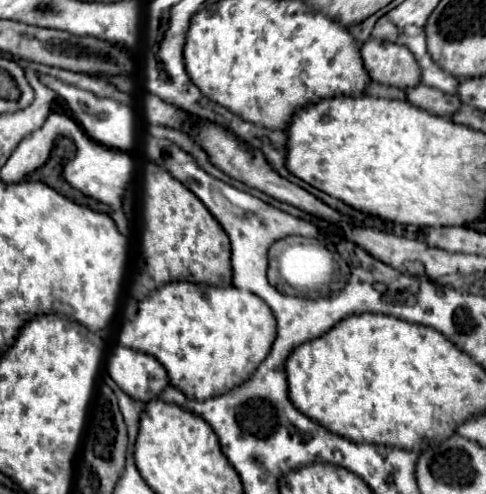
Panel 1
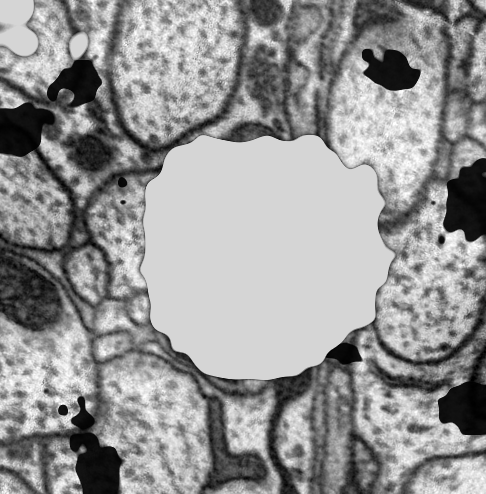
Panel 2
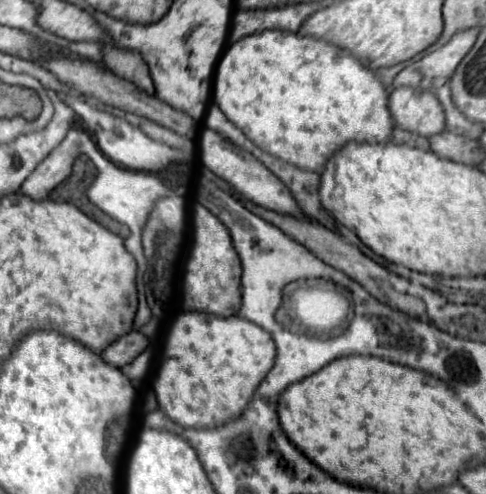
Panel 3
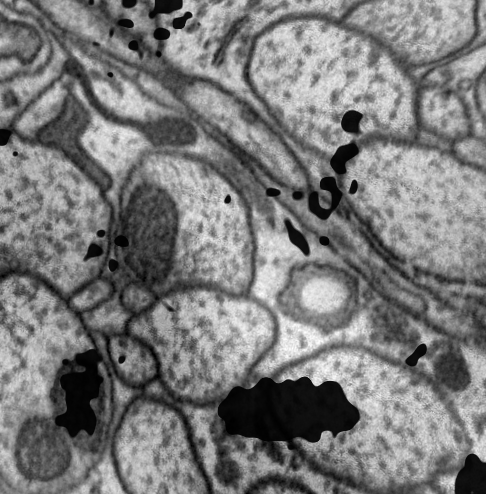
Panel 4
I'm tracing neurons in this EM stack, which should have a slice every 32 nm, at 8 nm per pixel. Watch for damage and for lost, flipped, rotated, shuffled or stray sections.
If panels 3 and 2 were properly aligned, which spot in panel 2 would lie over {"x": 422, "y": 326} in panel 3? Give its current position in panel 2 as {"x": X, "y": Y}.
{"x": 283, "y": 58}

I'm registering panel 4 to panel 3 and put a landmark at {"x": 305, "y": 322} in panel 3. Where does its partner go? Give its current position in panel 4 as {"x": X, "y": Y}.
{"x": 305, "y": 306}

